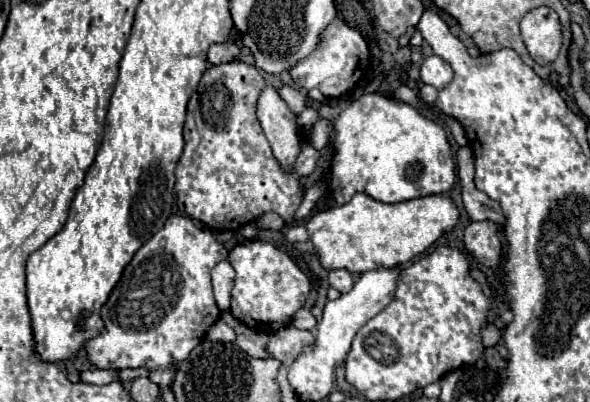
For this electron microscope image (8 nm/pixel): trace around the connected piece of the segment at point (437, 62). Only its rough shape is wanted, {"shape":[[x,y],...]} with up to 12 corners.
{"shape":[[430,55],[420,67],[422,83],[440,91],[454,77],[450,63]]}

